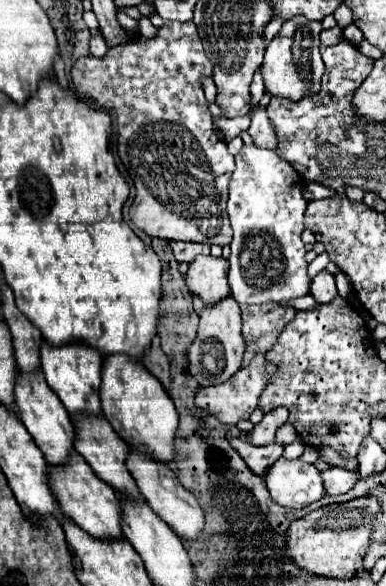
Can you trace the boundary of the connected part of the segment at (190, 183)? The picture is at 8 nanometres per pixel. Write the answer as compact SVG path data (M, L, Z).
M167 20L165 26L157 30L157 38L155 40L147 40L147 38L139 36L137 40L129 40L123 46L109 48L105 58L87 56L87 58L81 58L81 60L77 60L73 64L71 76L73 76L75 90L79 94L83 94L83 96L89 96L89 98L97 100L103 108L113 110L117 114L117 132L119 132L117 148L119 148L119 158L125 164L125 168L127 168L127 172L129 172L129 176L133 180L133 186L137 190L137 196L135 196L133 206L131 206L131 220L133 220L133 224L139 230L143 230L151 238L177 240L177 242L199 242L199 244L217 244L217 246L227 246L231 242L231 224L229 224L229 218L227 218L227 186L229 186L229 178L233 174L235 162L233 162L233 156L227 152L227 144L221 142L219 136L213 132L211 112L209 112L207 100L203 96L201 78L203 76L211 76L211 70L213 70L213 64L205 56L205 50L203 50L199 34L195 30L195 24L193 22L185 22L183 24L183 22L173 22L173 20Z

